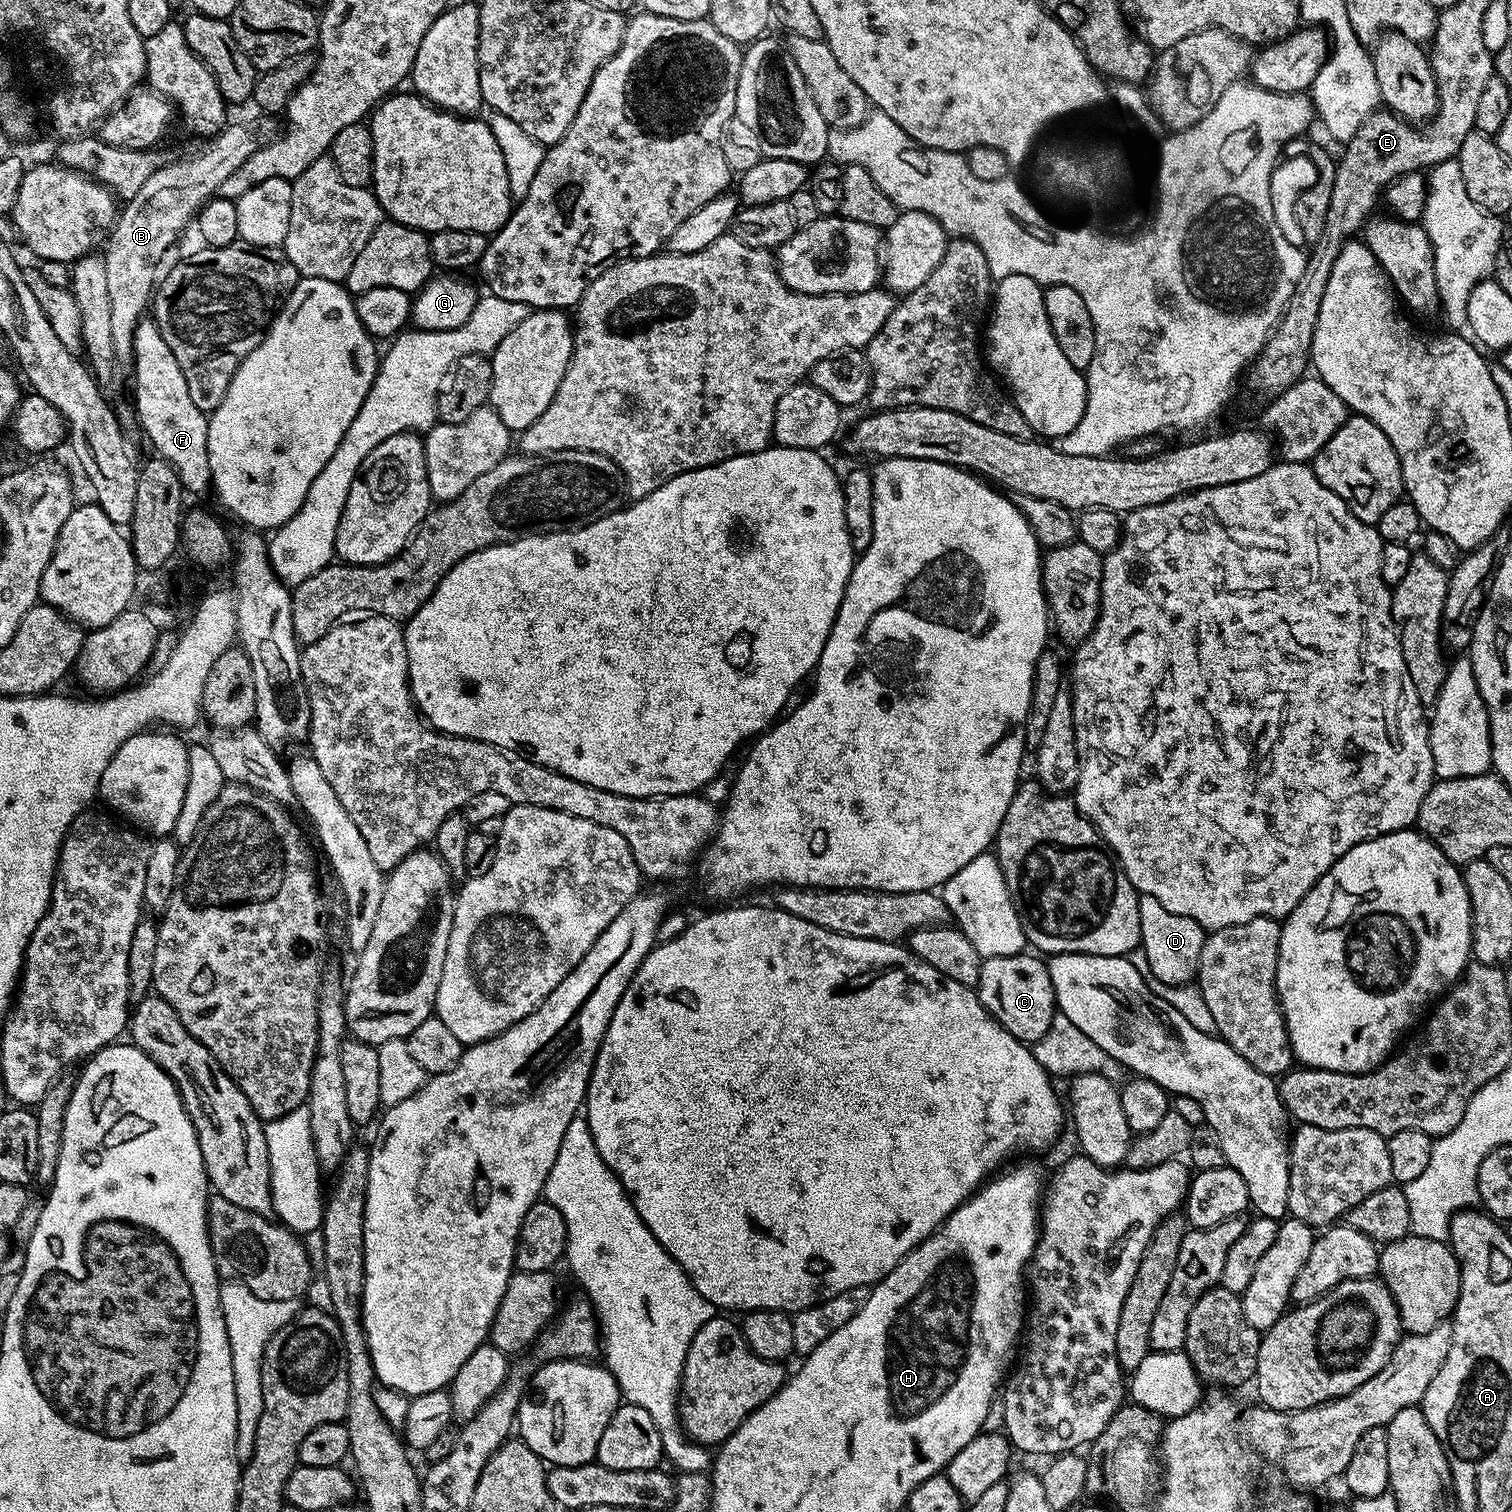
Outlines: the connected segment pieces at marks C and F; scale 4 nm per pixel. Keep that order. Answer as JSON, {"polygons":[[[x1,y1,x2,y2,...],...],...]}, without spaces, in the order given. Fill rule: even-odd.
{"polygons":[[[1028,955,987,957,982,966,978,995,984,1009,1007,1032,1031,1046,1050,1030,1050,1022,1058,1015,1058,1009,1047,963,1043,959,1040,961,1039,955]],[[145,318,138,322,134,330,134,346,132,347,132,396,136,399,136,420,144,431,146,439,152,443,152,448,159,459,170,462,182,482,185,493,208,492,212,486,210,474,210,450,208,449,208,416,194,406,190,398,190,390,186,386,186,378,182,375,182,366,178,366,178,358,166,346,166,338,158,330,156,321]]]}

